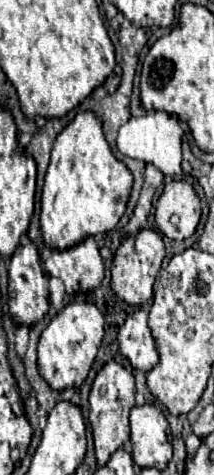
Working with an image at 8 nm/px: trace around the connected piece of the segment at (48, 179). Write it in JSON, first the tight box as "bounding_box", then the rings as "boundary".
{"bounding_box":[41,111,133,247],"boundary":[[[79,111],[75,119],[57,135],[55,145],[51,149],[51,163],[45,175],[43,195],[41,195],[41,233],[45,239],[45,245],[49,247],[71,247],[71,243],[79,243],[79,239],[85,239],[87,235],[99,235],[111,231],[121,215],[125,213],[127,201],[131,197],[131,183],[133,173],[113,155],[105,135],[103,135],[103,123],[99,123],[99,117],[93,111]]]}

